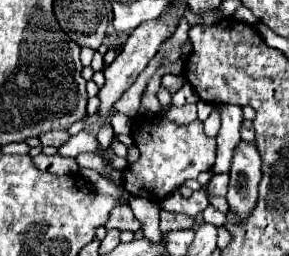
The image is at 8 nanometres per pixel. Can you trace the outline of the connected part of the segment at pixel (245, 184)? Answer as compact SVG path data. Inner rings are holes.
M240 141L234 149L232 169L230 169L230 189L228 189L228 205L238 215L246 215L250 207L254 207L258 197L260 183L260 155L254 143Z

